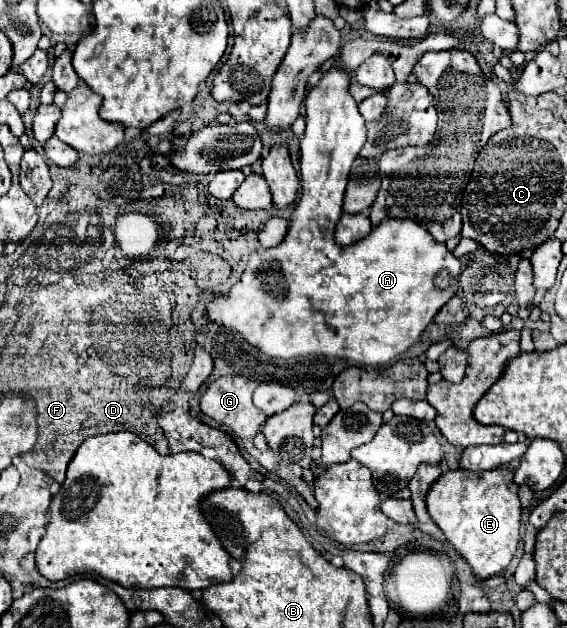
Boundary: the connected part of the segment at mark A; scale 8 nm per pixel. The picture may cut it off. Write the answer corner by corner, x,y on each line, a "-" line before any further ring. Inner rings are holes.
330,69
304,99
306,131
300,141
302,189
288,223
286,239
276,247
254,251
240,281
206,305
210,323
238,331
252,347
270,357
330,355
352,359
358,365
386,365
422,335
434,315
458,291
460,261
414,221
382,221
360,243
348,247
334,243
334,227
342,217
344,185
348,183
354,159
366,143
366,125
356,101
348,93
348,85
350,79
342,69

